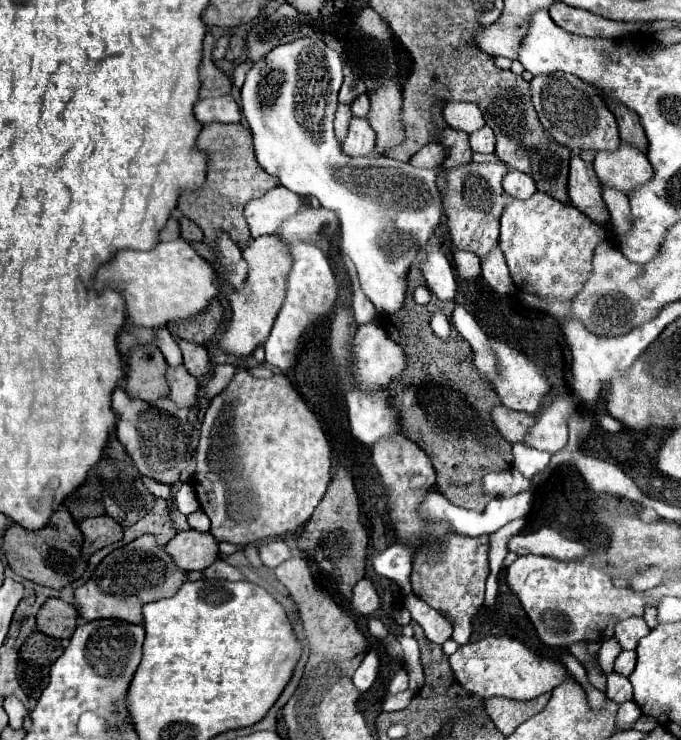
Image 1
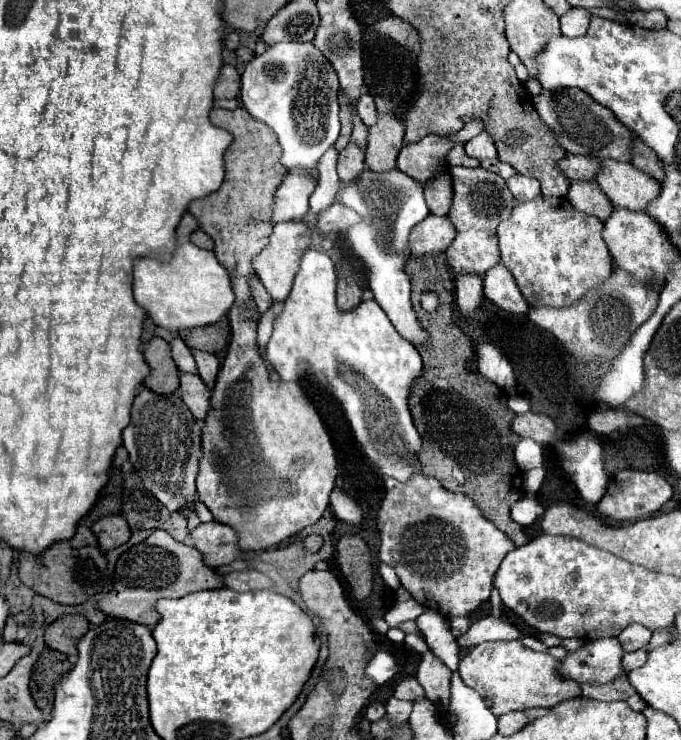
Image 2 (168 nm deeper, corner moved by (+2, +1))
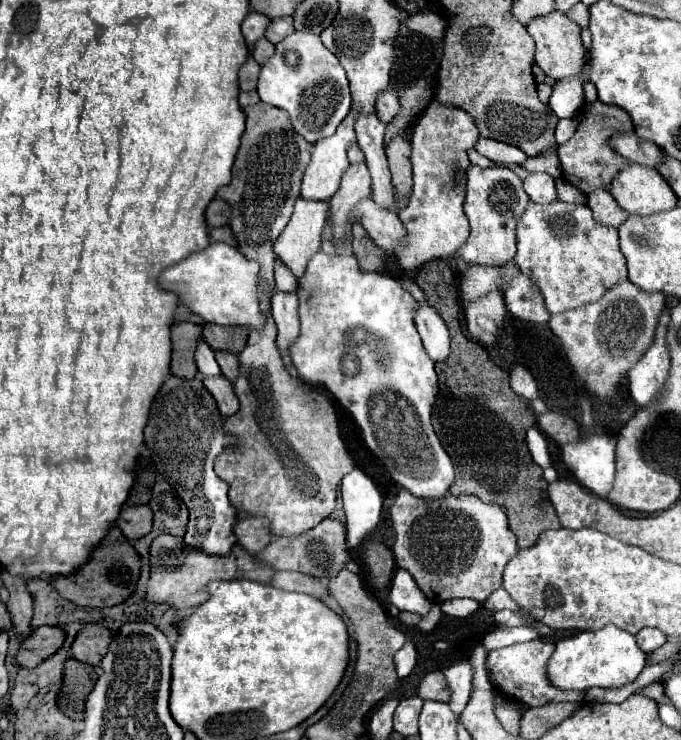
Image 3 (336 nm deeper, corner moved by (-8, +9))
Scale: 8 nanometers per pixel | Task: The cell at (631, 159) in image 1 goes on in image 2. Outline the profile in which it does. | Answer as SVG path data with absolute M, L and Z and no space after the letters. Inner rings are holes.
M612 158L602 160L596 176L600 190L608 196L614 208L644 212L646 206L660 194L660 184L632 164Z

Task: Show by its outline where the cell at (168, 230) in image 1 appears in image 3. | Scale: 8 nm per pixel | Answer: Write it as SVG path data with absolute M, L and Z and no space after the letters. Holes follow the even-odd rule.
M214 198L206 208L206 224L208 224L208 228L224 226L228 222L228 216L230 216L230 208L228 208L228 204L224 200Z

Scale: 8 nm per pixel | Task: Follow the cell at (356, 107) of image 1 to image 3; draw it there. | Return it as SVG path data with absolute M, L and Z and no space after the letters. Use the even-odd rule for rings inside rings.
M392 90L384 92L384 94L378 98L378 102L376 102L376 116L378 116L384 124L388 124L398 112L400 112L400 102L398 102L396 94L394 94Z

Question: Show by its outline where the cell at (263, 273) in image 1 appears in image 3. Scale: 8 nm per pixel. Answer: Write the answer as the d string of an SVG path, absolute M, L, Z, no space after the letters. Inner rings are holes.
M298 198L288 226L274 242L276 260L280 260L296 278L304 274L312 254L320 250L320 234L326 222L326 212L326 202Z

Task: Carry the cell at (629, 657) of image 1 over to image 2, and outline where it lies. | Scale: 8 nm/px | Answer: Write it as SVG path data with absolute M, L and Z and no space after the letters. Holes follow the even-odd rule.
M636 650L636 652L628 652L622 660L622 666L626 672L634 670L634 668L640 668L644 662L646 662L646 656L648 656L648 650Z

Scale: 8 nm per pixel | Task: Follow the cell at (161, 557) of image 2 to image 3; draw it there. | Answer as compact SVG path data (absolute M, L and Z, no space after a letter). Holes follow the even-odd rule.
M160 534L154 538L150 544L150 580L144 598L154 604L166 604L182 614L190 612L196 608L200 602L206 600L204 586L212 580L236 580L236 578L246 578L254 582L264 582L268 584L268 576L272 576L272 568L262 566L254 560L254 556L246 554L244 548L238 544L232 546L232 552L228 556L216 556L208 554L200 548L186 546L182 538L172 536L172 534Z

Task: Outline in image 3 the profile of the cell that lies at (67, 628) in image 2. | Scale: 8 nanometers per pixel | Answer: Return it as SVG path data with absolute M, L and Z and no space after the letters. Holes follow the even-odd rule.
M84 624L72 642L72 656L80 662L100 664L100 656L104 656L110 638L112 632L108 628L100 624Z

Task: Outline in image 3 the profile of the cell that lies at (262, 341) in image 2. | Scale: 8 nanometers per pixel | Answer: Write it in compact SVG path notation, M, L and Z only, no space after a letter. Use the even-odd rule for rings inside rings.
M278 260L274 262L274 274L276 274L276 290L296 292L298 280L296 280L296 278L292 278L292 272L288 272L288 268L284 268Z

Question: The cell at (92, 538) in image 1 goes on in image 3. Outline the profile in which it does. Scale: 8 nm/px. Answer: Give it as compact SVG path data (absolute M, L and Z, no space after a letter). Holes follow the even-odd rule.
M148 506L122 508L116 526L128 540L138 540L152 530L152 510Z

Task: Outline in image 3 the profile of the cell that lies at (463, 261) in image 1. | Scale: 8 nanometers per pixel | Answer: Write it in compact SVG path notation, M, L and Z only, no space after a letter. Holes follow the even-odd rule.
M488 292L476 300L472 300L466 310L466 326L468 332L482 344L494 344L498 328L504 322L506 306L500 292Z

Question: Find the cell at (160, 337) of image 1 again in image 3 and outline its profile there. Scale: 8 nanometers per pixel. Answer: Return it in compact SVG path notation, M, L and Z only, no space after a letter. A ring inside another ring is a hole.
M204 340L198 342L194 360L196 360L196 366L198 366L200 374L204 374L204 376L218 376L220 374L220 368L218 368L216 358L214 358L214 350Z

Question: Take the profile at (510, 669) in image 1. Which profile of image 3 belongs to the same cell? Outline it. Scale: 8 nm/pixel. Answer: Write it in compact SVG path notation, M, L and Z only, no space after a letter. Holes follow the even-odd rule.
M532 640L532 642L512 644L506 648L492 650L486 658L486 670L488 670L488 678L494 686L494 692L498 696L524 704L528 708L544 706L548 702L582 702L584 694L586 694L584 690L562 690L562 688L552 686L552 682L548 682L546 664L548 664L552 652L554 652L554 644L542 642L542 640Z

